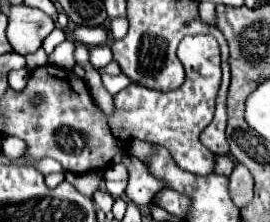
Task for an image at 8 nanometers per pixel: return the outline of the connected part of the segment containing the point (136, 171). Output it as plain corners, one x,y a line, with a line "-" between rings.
119,153
115,155
115,163
123,163
129,169
129,183
125,189
125,197
135,201
137,205
149,205
153,199
153,193
167,189
167,183
153,177
139,159
127,153

